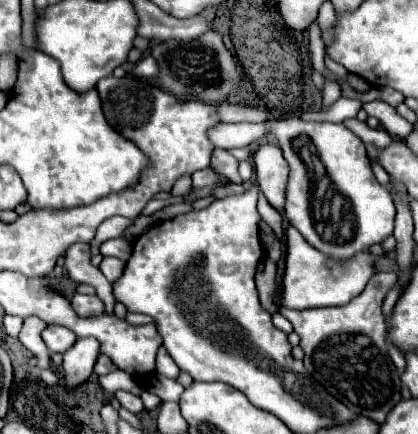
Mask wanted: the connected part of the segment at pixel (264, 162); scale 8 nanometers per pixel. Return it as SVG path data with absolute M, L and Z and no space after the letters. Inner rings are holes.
M262 145L254 153L254 169L258 173L258 183L268 199L268 203L276 211L284 211L284 199L286 199L286 183L288 183L288 163L276 145ZM286 173L286 181L284 181Z

